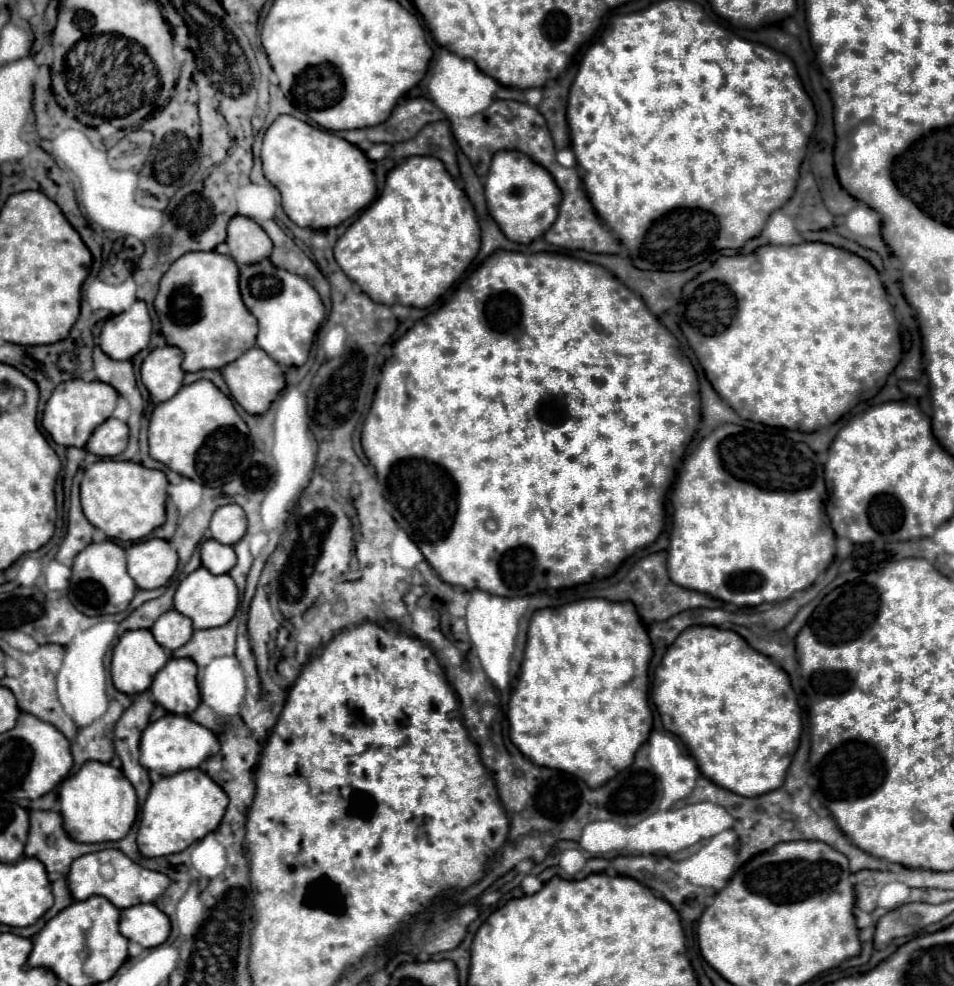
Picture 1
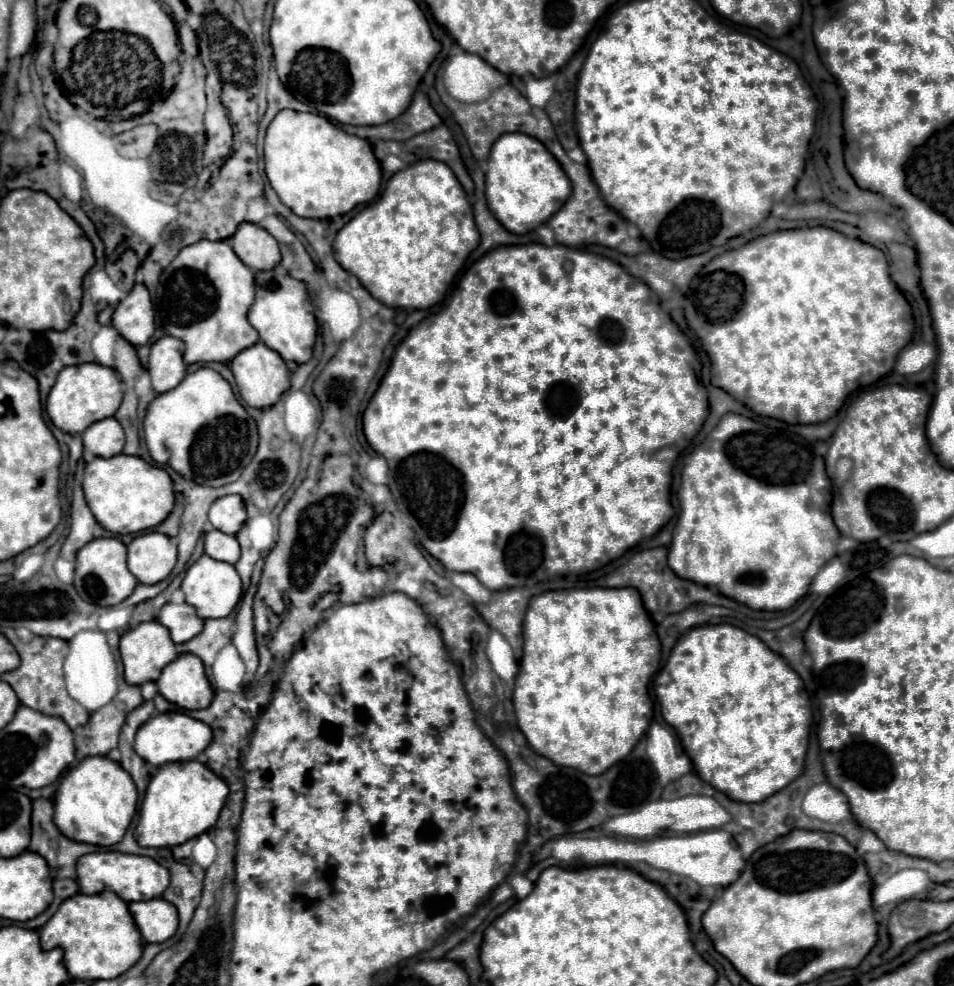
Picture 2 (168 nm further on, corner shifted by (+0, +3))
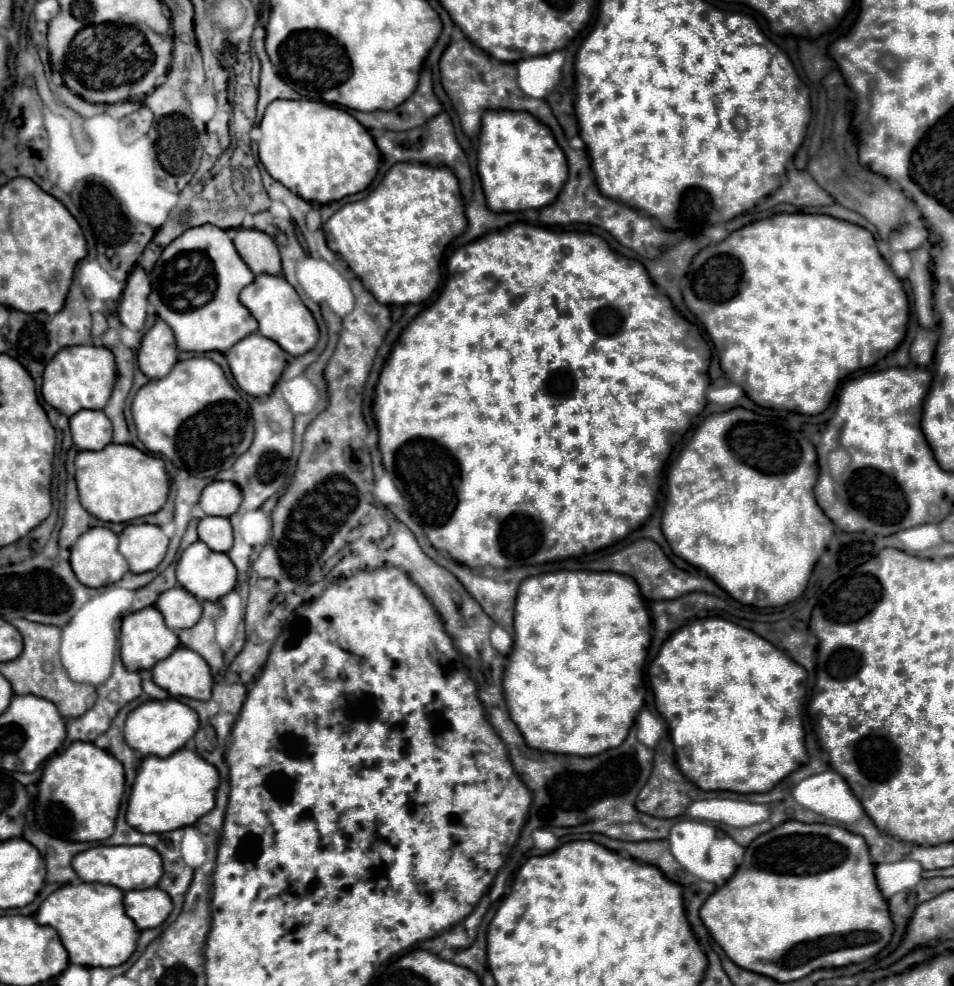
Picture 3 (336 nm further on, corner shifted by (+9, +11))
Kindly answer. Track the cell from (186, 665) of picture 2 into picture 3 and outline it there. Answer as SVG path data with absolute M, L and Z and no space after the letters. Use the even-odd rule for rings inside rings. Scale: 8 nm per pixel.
M178 646L168 658L152 668L154 682L170 696L208 700L212 694L212 672L206 660L190 648Z

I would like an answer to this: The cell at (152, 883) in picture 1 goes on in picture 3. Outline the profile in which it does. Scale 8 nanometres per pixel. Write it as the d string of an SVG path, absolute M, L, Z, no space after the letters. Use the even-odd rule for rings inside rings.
M94 846L74 856L72 868L82 882L100 882L116 886L124 892L152 888L162 878L162 858L150 846Z

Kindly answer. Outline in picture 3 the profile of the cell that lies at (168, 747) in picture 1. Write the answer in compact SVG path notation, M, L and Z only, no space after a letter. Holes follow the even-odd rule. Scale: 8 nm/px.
M170 698L148 700L128 714L128 720L124 726L124 740L132 750L138 750L142 756L154 754L164 758L184 748L184 744L196 734L196 730L198 730L198 714L190 706Z

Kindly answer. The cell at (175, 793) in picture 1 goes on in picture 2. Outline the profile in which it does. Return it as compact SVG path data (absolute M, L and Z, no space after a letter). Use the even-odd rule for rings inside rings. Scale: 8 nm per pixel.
M199 760L163 764L147 786L139 812L139 824L135 828L137 842L141 846L165 848L183 844L207 832L211 826L215 826L227 794L227 784Z

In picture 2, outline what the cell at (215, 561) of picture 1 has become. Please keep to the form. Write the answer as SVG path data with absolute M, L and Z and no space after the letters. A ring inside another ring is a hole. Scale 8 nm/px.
M211 530L205 534L205 554L213 560L235 564L241 556L241 546L235 536L221 530Z

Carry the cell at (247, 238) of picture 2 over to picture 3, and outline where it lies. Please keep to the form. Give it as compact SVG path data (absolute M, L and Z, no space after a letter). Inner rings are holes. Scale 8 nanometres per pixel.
M232 228L228 230L240 258L248 268L258 274L278 274L280 272L280 252L272 236L254 228Z

